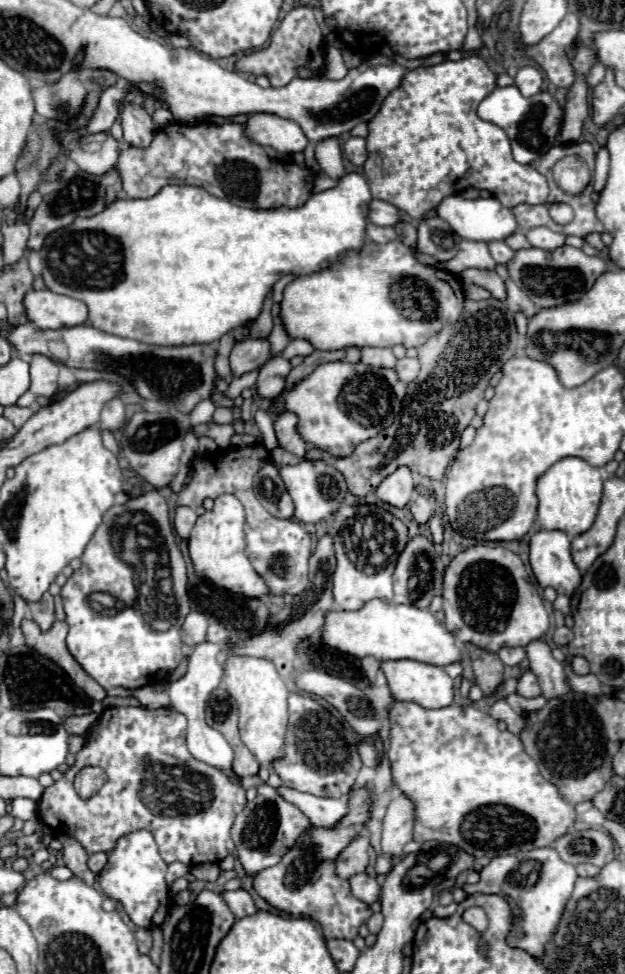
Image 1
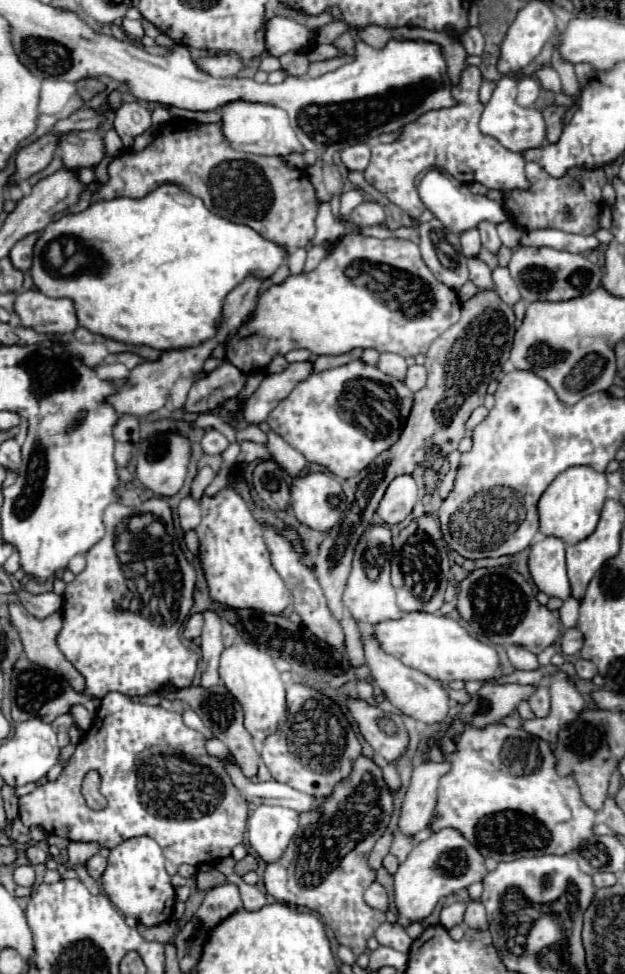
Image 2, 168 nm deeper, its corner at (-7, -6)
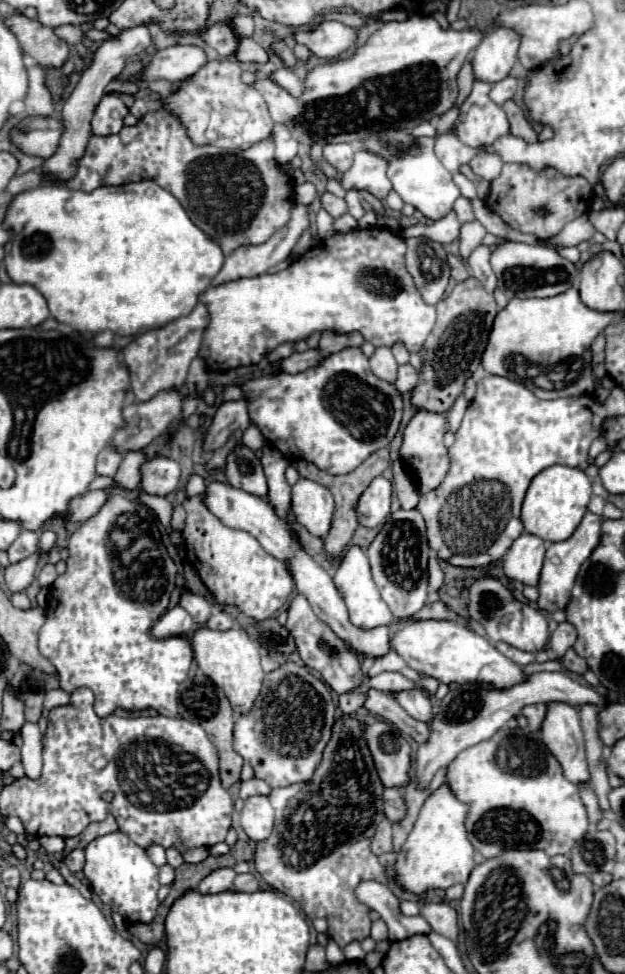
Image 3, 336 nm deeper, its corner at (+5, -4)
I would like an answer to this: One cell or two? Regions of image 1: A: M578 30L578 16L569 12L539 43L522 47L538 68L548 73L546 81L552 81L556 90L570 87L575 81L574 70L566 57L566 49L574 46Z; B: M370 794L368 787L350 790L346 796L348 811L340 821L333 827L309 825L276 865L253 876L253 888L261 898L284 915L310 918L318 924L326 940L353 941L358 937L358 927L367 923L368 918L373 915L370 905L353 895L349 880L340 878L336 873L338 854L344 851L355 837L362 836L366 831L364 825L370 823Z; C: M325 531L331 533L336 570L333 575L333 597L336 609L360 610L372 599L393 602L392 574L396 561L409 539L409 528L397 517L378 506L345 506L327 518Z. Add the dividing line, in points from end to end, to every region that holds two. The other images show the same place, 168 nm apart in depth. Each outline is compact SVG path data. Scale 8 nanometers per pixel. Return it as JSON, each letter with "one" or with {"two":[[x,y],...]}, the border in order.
{"A":"one","B":"one","C":"one"}

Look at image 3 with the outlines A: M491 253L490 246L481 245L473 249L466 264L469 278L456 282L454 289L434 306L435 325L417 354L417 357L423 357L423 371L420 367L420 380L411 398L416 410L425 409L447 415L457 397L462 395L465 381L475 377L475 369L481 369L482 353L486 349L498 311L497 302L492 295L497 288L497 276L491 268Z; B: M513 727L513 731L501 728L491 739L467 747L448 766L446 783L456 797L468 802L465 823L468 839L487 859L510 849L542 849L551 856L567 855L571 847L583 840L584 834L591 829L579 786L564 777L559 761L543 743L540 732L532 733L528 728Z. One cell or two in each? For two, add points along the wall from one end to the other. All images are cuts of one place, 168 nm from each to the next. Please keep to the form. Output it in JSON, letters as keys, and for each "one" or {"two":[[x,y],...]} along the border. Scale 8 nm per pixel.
{"A":{"two":[[469,276],[473,276],[488,292],[492,293]]},"B":"one"}

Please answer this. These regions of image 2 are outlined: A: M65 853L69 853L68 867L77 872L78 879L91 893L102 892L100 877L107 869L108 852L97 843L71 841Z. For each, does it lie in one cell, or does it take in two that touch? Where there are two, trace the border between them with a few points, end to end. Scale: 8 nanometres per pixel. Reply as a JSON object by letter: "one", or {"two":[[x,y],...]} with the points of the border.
{"A":{"two":[[102,850],[95,853],[86,862],[87,872],[93,878],[99,880]]}}

